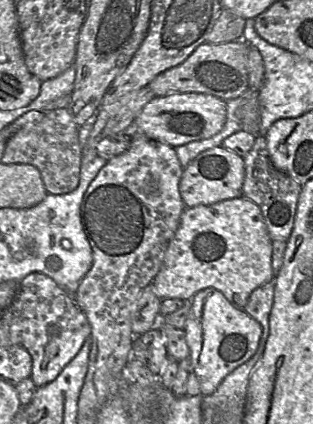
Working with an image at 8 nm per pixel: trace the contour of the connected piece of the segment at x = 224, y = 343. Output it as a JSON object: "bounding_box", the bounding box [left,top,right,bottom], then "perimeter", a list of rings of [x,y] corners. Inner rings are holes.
{"bounding_box":[183,288,262,396],"perimeter":[[[215,288],[199,291],[189,302],[191,308],[183,330],[190,351],[190,371],[199,380],[200,394],[206,396],[212,394],[228,374],[254,355],[262,326],[243,309],[233,306]]]}

